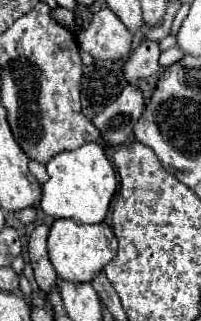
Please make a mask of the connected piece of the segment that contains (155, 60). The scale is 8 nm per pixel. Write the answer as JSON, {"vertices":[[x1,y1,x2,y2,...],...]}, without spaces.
{"vertices":[[147,40,139,48,135,48,131,58,123,66,127,82,133,84,137,78,147,78,155,74,159,70,159,54,161,54,159,42,153,40]]}

